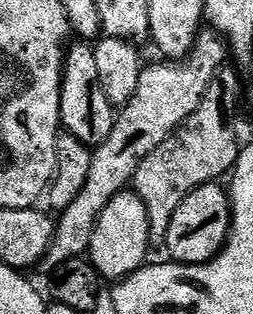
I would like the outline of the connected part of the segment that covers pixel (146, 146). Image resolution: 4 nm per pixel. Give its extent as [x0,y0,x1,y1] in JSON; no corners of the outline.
[41,30,228,270]

